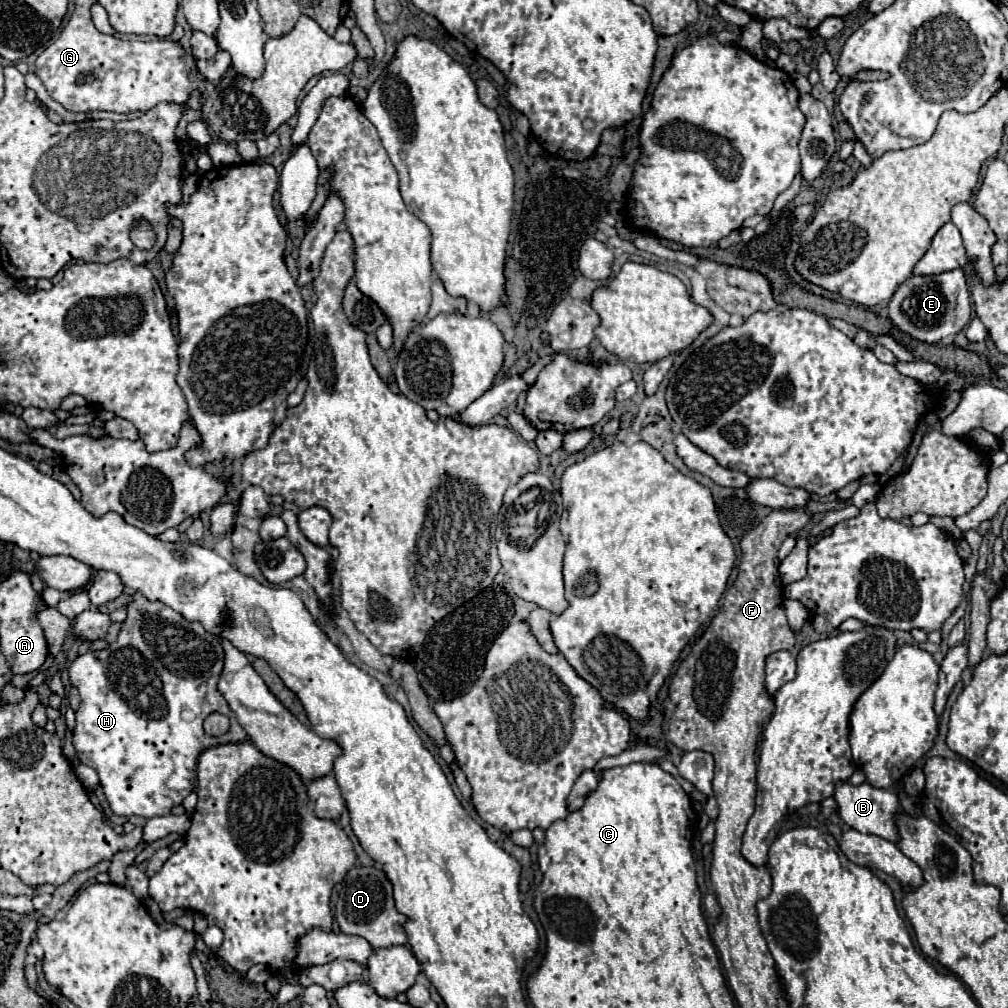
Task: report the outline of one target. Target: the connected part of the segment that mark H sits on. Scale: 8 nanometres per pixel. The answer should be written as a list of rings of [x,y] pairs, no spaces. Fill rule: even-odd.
[[[133,594],[133,600],[129,602],[127,606],[127,618],[121,626],[121,632],[119,632],[119,638],[107,646],[105,650],[101,652],[87,652],[83,656],[79,656],[75,662],[71,662],[69,666],[69,678],[71,678],[71,684],[77,686],[79,694],[81,694],[81,704],[79,704],[79,710],[75,712],[75,730],[73,730],[73,746],[77,750],[77,756],[83,764],[87,766],[93,766],[99,774],[99,780],[101,780],[101,788],[107,796],[107,802],[111,806],[111,810],[119,816],[143,816],[143,818],[153,818],[153,816],[163,816],[163,814],[169,814],[169,808],[173,804],[181,804],[185,800],[187,794],[193,792],[195,784],[197,784],[197,776],[195,776],[195,770],[197,770],[197,758],[207,750],[207,748],[213,748],[213,746],[221,746],[221,744],[229,744],[229,742],[243,742],[247,740],[247,734],[245,730],[239,726],[235,714],[231,712],[231,708],[227,706],[225,698],[217,692],[217,680],[221,676],[221,670],[223,670],[223,648],[221,648],[221,642],[215,634],[209,634],[199,622],[189,622],[187,618],[181,618],[181,614],[177,614],[175,610],[171,610],[169,606],[165,606],[163,602],[151,602],[147,600],[143,594]],[[213,712],[219,712],[219,714],[225,714],[229,720],[231,720],[231,728],[227,734],[223,736],[207,736],[203,732],[203,720],[213,714]]]

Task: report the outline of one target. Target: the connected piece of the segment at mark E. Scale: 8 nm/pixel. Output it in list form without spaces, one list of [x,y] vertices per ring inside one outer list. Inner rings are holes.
[[[951,270],[935,276],[911,276],[907,278],[889,300],[889,320],[907,338],[935,344],[947,336],[955,336],[955,308],[957,308],[957,288],[965,284],[963,270]]]

